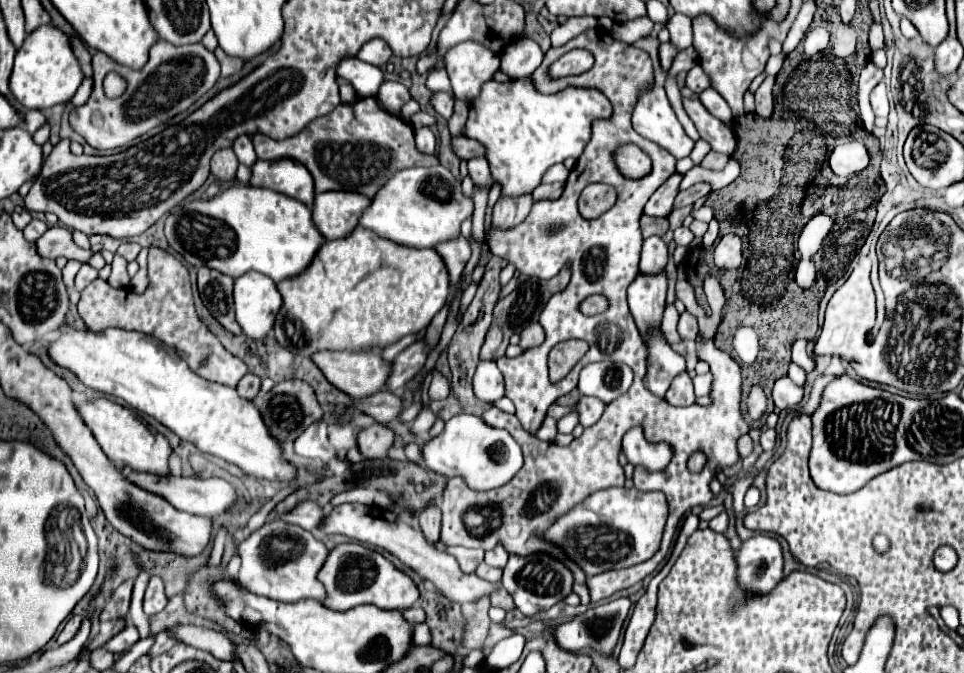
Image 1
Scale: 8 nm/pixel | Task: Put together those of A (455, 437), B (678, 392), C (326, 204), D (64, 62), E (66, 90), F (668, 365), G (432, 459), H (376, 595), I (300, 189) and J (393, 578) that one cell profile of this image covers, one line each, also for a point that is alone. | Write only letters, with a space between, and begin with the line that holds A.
A G
B
C
D E
F
H J
I

